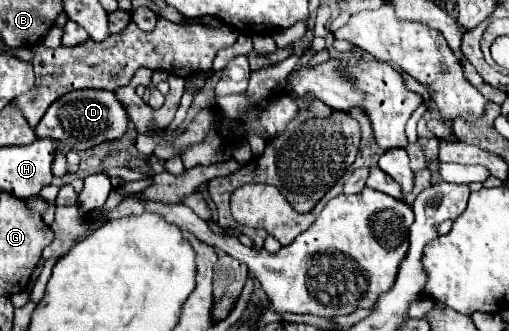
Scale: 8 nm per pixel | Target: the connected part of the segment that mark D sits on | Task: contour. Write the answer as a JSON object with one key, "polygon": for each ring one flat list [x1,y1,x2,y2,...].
{"polygon":[[83,89,83,91,71,91,57,101,51,103,51,107,45,111,43,119,35,127,37,137,47,137,65,143,69,149,75,151,89,151,95,145,117,141,127,131,127,111,123,109,123,103,115,99,113,91,103,89]]}

